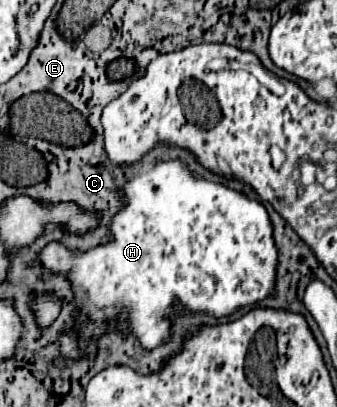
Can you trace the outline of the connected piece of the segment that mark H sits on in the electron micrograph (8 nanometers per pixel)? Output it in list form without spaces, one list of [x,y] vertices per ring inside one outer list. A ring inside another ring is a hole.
[[[179,161],[159,163],[151,171],[137,175],[125,183],[125,195],[129,197],[129,205],[111,225],[115,237],[111,243],[79,255],[67,251],[59,243],[51,243],[39,253],[45,267],[61,271],[73,281],[83,309],[91,315],[91,325],[83,329],[81,341],[77,341],[73,333],[61,337],[63,357],[93,357],[95,337],[105,329],[105,317],[119,317],[125,331],[135,333],[145,349],[153,349],[169,335],[169,323],[165,317],[175,297],[189,311],[207,311],[215,317],[223,317],[231,315],[241,305],[253,305],[273,293],[277,249],[273,243],[269,215],[259,201],[253,201],[221,183],[195,179]],[[89,337],[93,337],[91,343],[87,343]]]

